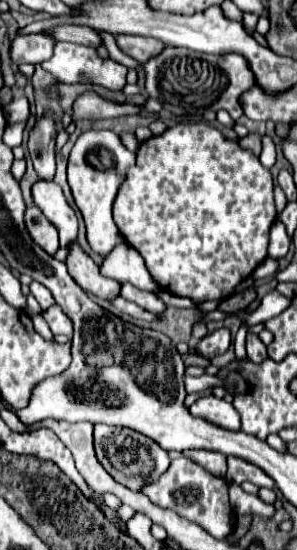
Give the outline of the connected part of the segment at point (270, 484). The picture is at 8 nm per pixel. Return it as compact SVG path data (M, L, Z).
M227 456L227 474L225 480L233 482L233 484L241 484L241 482L253 482L257 486L267 486L267 488L275 488L275 482L255 464L249 464L247 460L235 458L235 456Z

